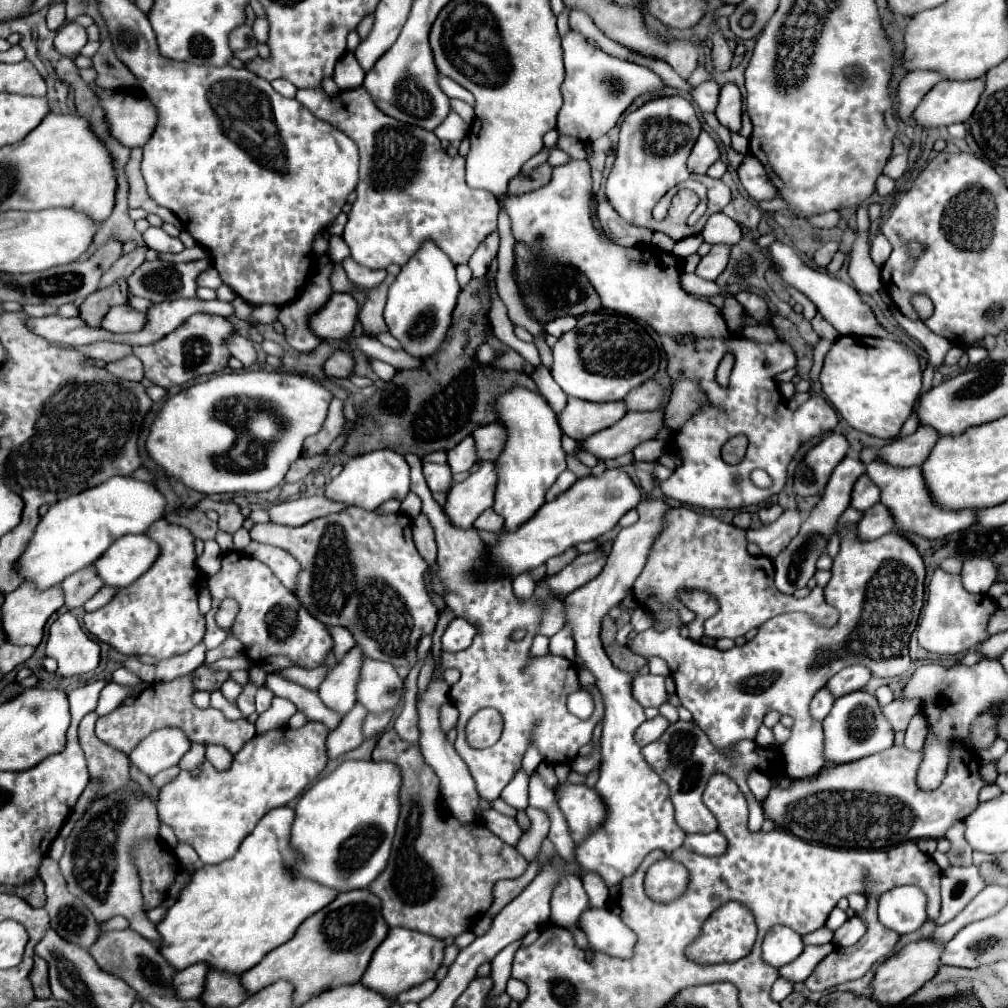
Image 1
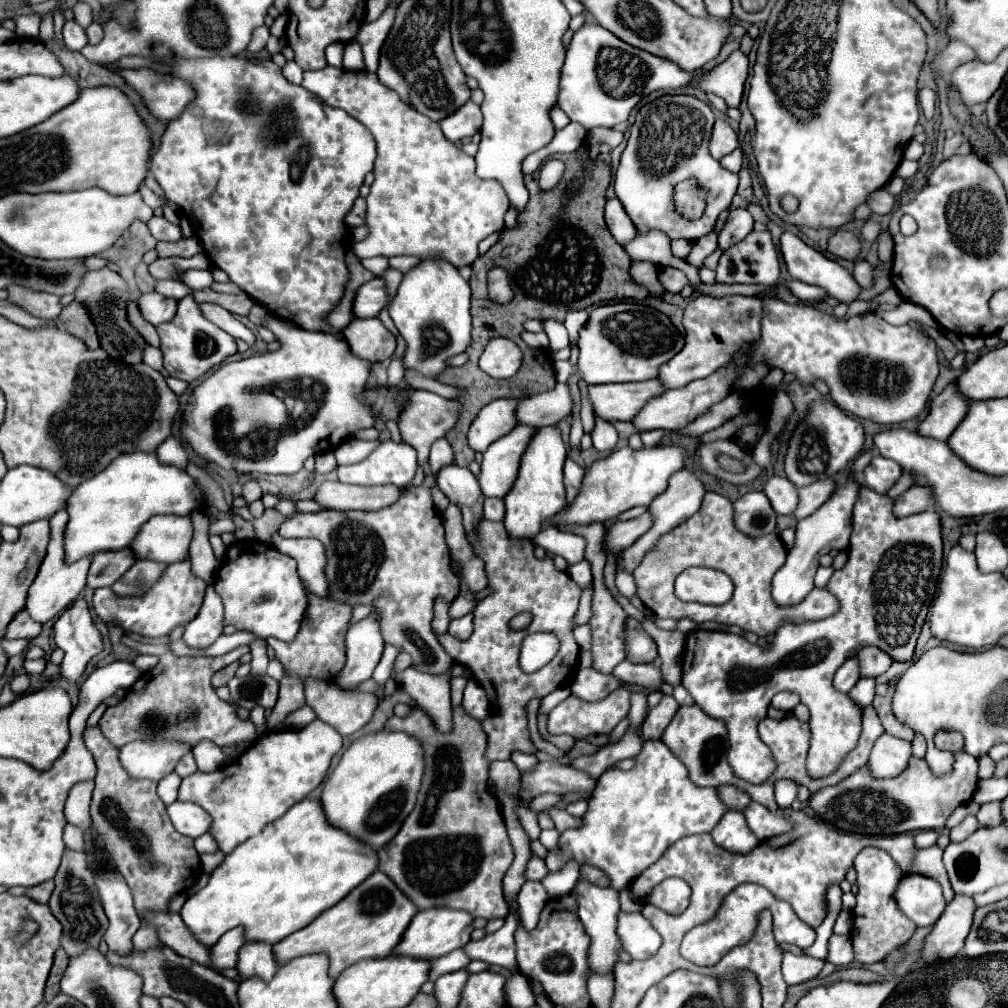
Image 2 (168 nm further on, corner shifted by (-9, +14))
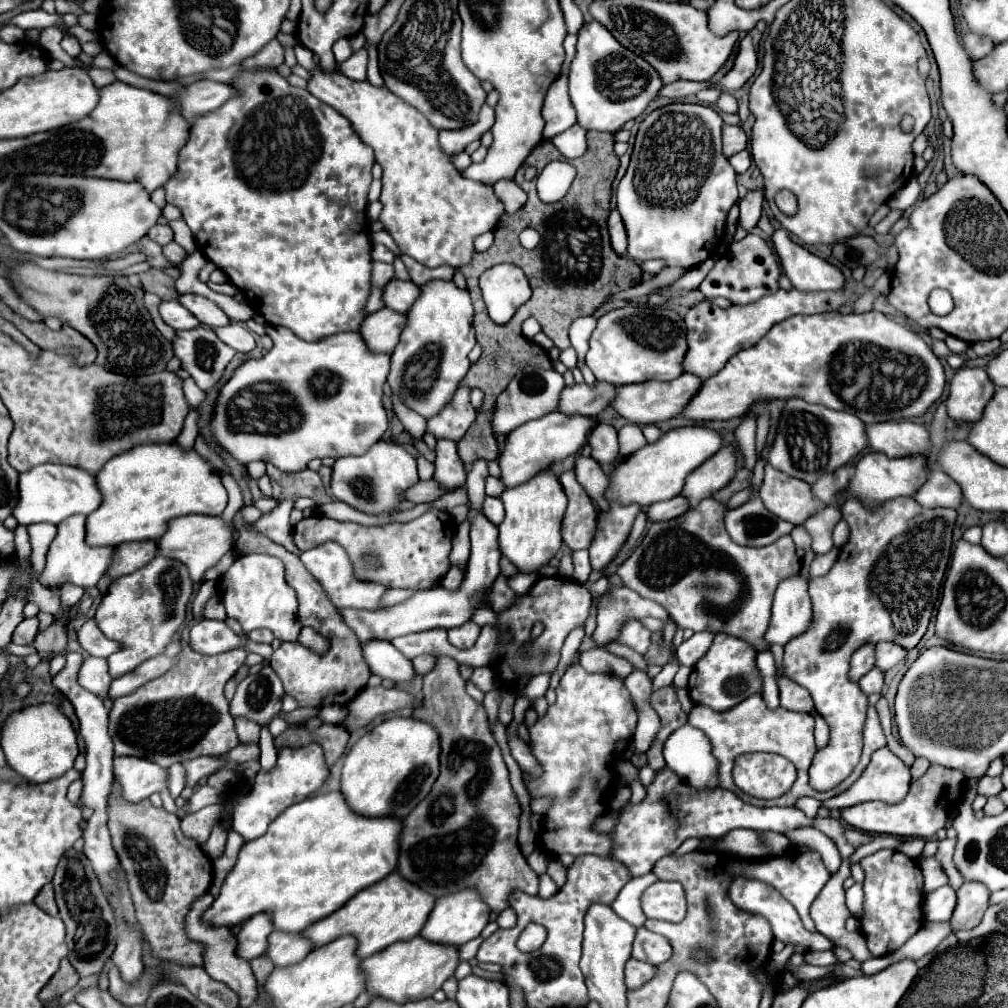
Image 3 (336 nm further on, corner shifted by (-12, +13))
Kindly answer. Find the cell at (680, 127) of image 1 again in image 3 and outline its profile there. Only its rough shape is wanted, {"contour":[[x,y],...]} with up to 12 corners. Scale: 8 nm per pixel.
{"contour":[[713,107],[637,133],[617,209],[627,255],[697,267],[737,203]]}

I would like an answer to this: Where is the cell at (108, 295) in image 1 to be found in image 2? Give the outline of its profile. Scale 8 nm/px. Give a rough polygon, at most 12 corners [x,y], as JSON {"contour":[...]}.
{"contour":[[70,302],[60,314],[62,326],[98,348],[98,332],[82,304]]}

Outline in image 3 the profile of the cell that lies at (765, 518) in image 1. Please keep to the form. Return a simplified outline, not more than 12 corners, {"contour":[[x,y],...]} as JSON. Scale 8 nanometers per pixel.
{"contour":[[765,465],[759,497],[791,523],[825,509],[809,483]]}

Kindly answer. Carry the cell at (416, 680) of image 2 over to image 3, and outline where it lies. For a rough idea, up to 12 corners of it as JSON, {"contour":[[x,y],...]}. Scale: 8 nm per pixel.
{"contour":[[365,641],[371,673],[397,685],[411,681],[413,665],[389,641]]}

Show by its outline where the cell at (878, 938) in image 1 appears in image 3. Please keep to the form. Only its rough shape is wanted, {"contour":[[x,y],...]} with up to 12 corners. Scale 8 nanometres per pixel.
{"contour":[[893,849],[861,859],[869,951],[897,951],[923,925],[923,875]]}

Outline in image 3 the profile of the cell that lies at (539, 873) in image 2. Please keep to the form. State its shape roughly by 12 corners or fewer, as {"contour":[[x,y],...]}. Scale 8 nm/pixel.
{"contour":[[547,873],[539,881],[539,897],[549,899],[559,887]]}

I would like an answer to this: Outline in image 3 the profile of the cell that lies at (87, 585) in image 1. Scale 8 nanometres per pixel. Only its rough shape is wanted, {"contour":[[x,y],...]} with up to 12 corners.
{"contour":[[155,541],[119,545],[111,579],[145,567],[157,553]]}

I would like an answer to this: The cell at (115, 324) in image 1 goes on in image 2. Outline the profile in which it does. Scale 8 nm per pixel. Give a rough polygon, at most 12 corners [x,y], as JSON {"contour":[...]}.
{"contour":[[142,294],[138,308],[154,326],[172,320],[176,300]]}

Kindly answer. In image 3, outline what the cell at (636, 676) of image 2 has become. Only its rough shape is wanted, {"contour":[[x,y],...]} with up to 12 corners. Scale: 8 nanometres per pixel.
{"contour":[[603,647],[579,655],[589,673],[615,673],[625,679],[633,671],[627,659]]}

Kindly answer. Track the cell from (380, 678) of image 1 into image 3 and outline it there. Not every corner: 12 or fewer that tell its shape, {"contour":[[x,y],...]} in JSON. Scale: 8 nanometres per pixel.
{"contour":[[419,655],[413,659],[417,675],[435,667],[435,657]]}

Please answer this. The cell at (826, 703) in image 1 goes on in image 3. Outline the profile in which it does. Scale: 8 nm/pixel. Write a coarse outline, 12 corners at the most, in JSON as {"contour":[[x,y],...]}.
{"contour":[[875,645],[859,647],[849,677],[859,681],[875,667]]}

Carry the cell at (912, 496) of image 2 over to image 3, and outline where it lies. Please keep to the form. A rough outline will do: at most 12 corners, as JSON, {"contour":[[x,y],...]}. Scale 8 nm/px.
{"contour":[[933,469],[915,501],[927,509],[959,507],[961,487]]}

